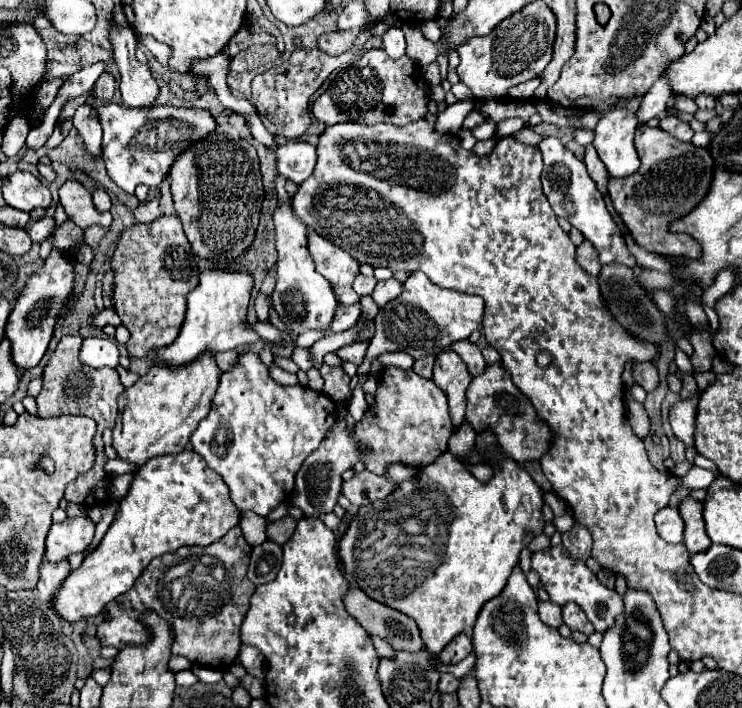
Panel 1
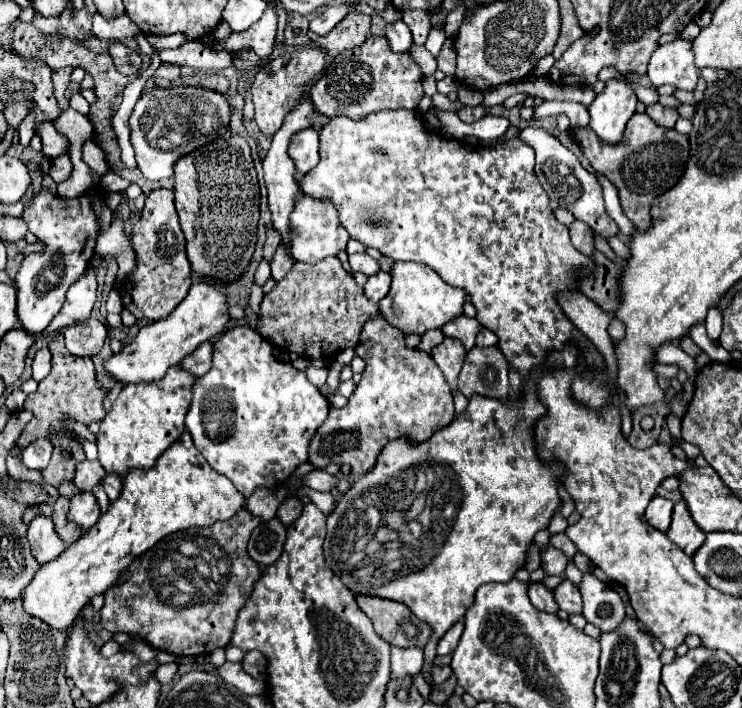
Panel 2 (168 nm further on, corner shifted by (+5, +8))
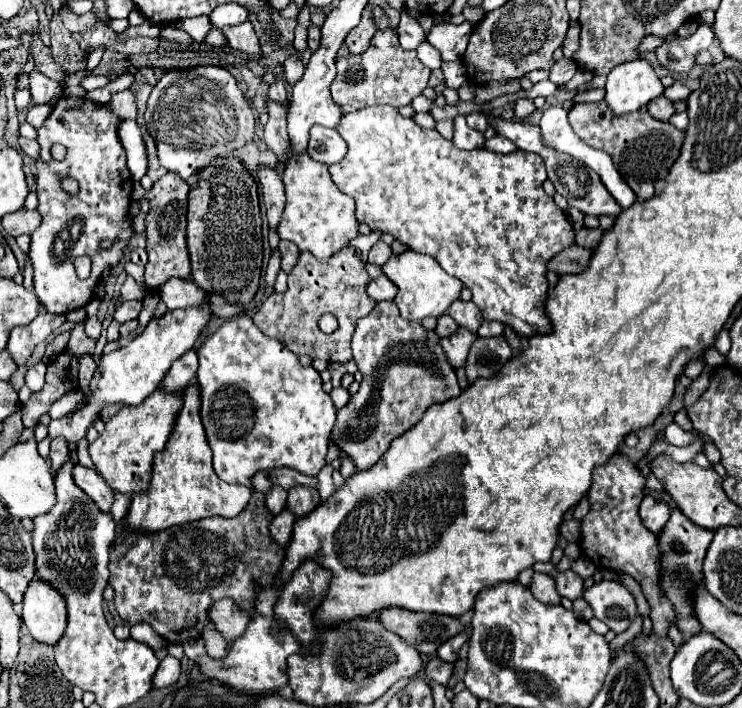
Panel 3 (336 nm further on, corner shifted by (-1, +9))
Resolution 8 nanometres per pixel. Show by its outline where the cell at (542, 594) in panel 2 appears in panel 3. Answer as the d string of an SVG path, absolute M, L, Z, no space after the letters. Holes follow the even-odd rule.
M535 573L533 575L533 583L529 585L531 593L535 599L539 599L541 603L547 605L559 605L561 603L561 595L555 589L555 579L551 575L545 573Z

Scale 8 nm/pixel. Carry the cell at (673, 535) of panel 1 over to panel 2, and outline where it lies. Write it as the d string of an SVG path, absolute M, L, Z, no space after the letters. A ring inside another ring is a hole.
M653 496L647 510L645 510L645 518L653 528L667 532L667 528L671 524L671 510L673 510L671 500L661 498L661 496Z

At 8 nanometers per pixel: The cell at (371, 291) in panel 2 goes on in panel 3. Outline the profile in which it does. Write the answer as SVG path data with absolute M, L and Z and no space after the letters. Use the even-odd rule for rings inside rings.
M385 275L373 279L367 285L367 295L375 301L391 301L395 297L395 293L397 293L397 287Z

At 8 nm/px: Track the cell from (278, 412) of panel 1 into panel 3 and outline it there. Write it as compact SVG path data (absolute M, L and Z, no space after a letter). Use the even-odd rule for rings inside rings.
M239 315L235 317L233 321L227 321L225 325L221 325L221 329L217 329L199 349L197 349L197 355L199 355L199 371L197 371L197 383L199 383L199 389L201 389L201 421L203 421L203 427L205 427L205 433L207 433L207 441L209 441L209 447L213 451L213 467L215 467L215 473L219 475L219 479L223 479L225 483L239 483L239 485L245 485L249 489L253 489L253 475L259 473L259 471L265 471L265 469L275 469L275 467L289 467L289 469L295 469L295 471L301 471L303 475L317 475L321 471L321 467L325 465L325 455L327 455L327 447L329 447L329 433L331 433L331 427L335 423L335 405L331 401L331 397L321 389L321 377L319 373L313 369L313 367L303 367L297 359L297 355L293 351L289 351L283 343L279 343L277 339L271 339L267 335L263 335L259 331L259 327L251 321L251 317L247 315Z

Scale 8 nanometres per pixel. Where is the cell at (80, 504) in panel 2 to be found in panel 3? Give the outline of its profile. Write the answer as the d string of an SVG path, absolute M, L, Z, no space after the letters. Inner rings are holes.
M77 465L73 469L73 481L85 495L89 495L95 501L95 505L103 513L109 511L109 507L113 503L113 491L111 491L111 487L107 487L107 483L103 483L101 475L95 469L85 469L85 467Z

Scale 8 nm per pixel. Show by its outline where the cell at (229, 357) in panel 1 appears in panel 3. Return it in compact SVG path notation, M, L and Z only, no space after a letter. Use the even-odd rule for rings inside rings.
M191 349L171 365L171 369L167 371L167 375L165 375L163 383L161 383L161 389L181 391L183 387L191 385L195 381L197 367L199 367L199 357L197 357L197 351Z

